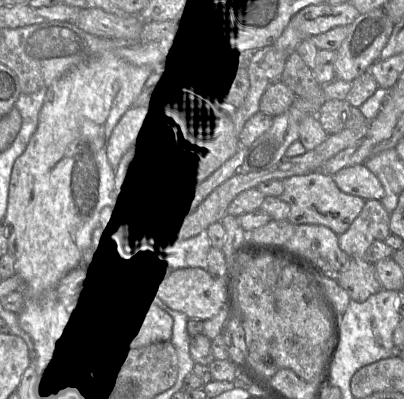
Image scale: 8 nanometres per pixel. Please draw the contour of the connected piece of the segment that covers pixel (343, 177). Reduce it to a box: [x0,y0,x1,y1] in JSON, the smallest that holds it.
[332,164,384,200]

